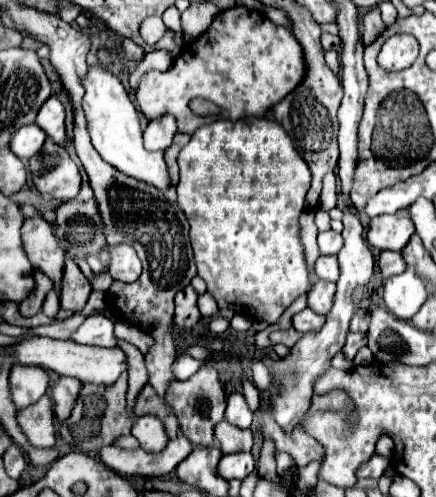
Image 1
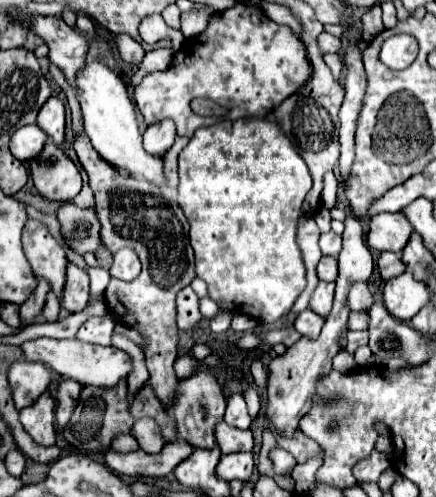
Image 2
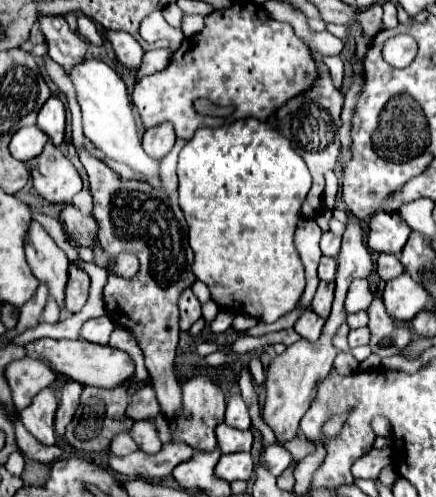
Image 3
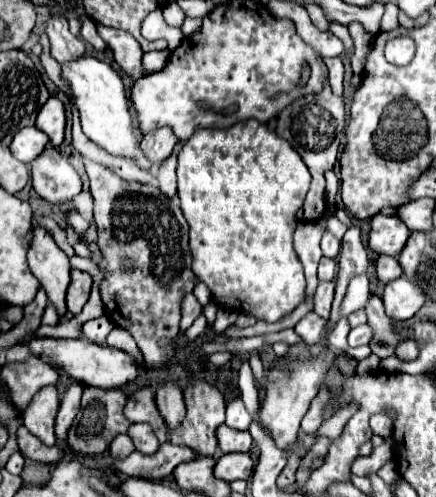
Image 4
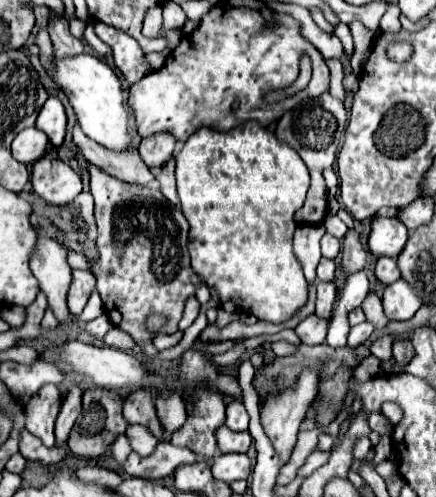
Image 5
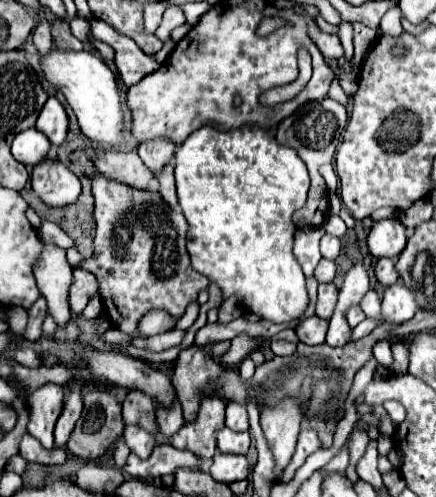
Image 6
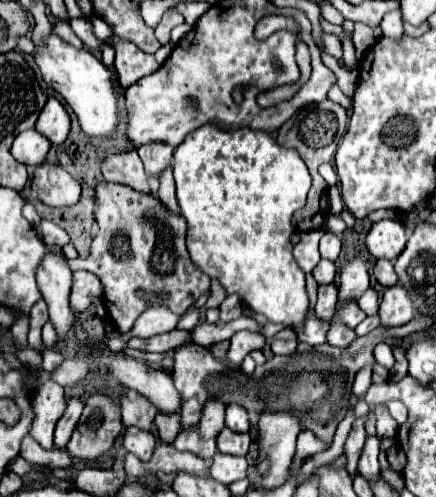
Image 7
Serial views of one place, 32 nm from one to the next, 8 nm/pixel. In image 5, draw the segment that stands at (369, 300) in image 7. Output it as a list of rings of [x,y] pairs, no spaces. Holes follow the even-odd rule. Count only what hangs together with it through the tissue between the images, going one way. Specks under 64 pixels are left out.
[[[368,294],[368,298],[362,304],[364,314],[368,318],[368,322],[374,324],[376,330],[384,330],[388,326],[388,318],[384,318],[384,310],[382,310],[382,300],[376,294]]]

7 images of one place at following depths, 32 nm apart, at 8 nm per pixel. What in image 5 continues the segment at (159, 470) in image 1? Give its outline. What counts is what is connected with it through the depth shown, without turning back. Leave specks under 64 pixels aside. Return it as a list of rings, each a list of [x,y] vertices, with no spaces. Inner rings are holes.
[[[160,442],[158,450],[152,452],[152,456],[138,456],[132,452],[126,462],[122,464],[122,470],[128,476],[136,478],[148,478],[148,480],[158,480],[164,476],[170,476],[180,464],[192,464],[196,462],[198,456],[188,450],[188,448],[176,448],[170,442]]]

